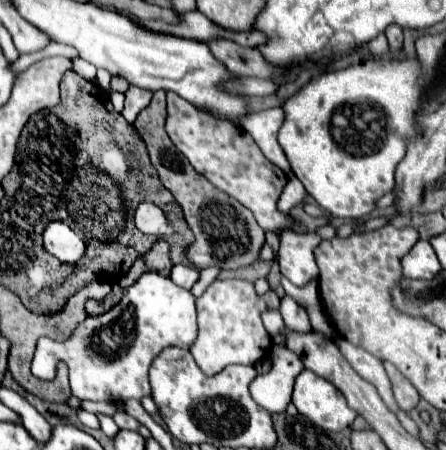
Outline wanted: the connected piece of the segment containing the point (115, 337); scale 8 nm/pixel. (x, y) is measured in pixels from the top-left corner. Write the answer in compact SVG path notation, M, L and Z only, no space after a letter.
M157 272L143 274L123 296L123 300L109 312L101 316L89 316L85 322L77 326L73 336L65 342L55 342L51 338L41 338L37 342L35 358L33 358L33 374L41 380L53 380L57 372L57 364L65 362L69 368L69 382L73 396L81 400L105 400L105 402L127 402L129 398L141 400L143 396L151 394L149 386L149 366L153 358L167 346L179 346L189 348L197 338L197 308L195 308L195 296L175 286L171 278L165 278Z

